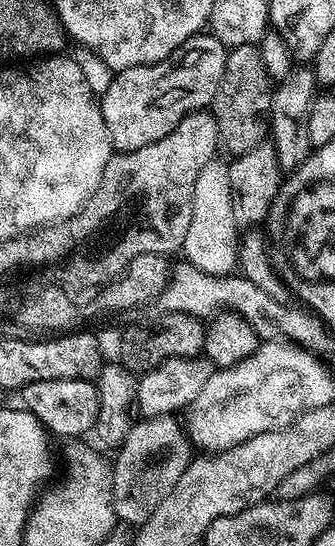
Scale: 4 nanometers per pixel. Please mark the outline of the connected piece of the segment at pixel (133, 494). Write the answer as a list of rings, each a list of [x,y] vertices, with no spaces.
[[[174,415],[146,417],[136,421],[126,438],[123,439],[116,451],[115,462],[111,464],[111,489],[113,490],[113,506],[115,517],[118,521],[138,528],[148,520],[161,504],[169,496],[181,476],[193,459],[193,448],[184,432],[182,423]]]

